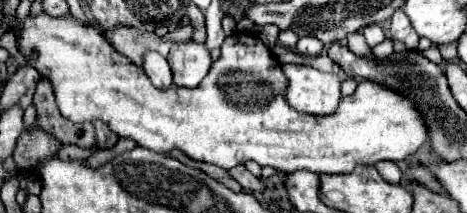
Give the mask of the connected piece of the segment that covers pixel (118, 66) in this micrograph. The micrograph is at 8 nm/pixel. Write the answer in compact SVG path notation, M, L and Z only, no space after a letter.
M28 16L22 28L20 48L26 58L30 56L32 48L38 50L38 60L32 64L40 70L42 76L50 78L56 94L56 104L62 116L68 120L102 120L120 138L132 138L138 146L144 146L152 152L168 152L172 148L178 148L194 160L210 162L220 168L234 168L246 160L256 160L260 166L272 166L282 174L288 174L290 170L310 170L316 174L350 174L358 164L370 166L378 160L404 160L426 142L426 126L422 118L418 118L418 110L414 110L406 98L398 98L398 94L390 94L390 90L382 90L382 86L374 82L360 82L352 96L340 100L340 106L334 114L310 116L290 108L284 100L286 78L282 78L278 60L258 36L248 32L234 32L224 40L220 46L220 58L212 62L212 68L200 86L178 88L172 84L166 92L158 90L150 78L146 78L146 72L140 66L118 54L96 28L84 26L72 16Z

